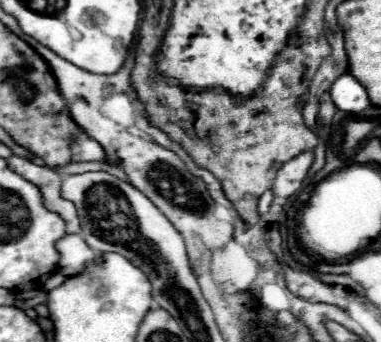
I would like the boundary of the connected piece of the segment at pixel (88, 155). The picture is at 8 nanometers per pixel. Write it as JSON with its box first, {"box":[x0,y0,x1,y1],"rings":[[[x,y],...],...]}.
{"box":[71,131,105,161],"rings":[[[83,131],[77,133],[79,143],[71,145],[73,161],[105,161],[105,153],[97,141],[87,137]]]}

